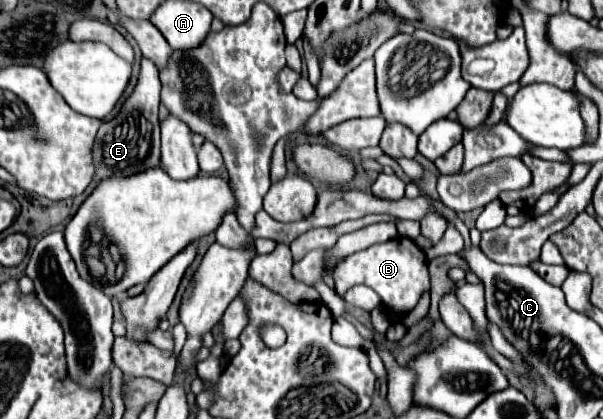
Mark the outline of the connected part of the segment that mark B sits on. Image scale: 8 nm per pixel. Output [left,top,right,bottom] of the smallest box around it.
[334,236,428,322]

